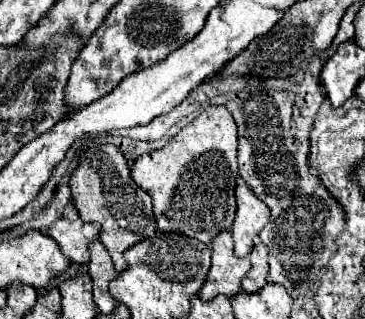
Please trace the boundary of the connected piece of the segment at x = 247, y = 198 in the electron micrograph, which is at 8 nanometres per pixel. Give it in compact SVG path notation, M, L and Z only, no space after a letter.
M242 181L236 187L236 217L232 223L234 253L246 257L258 239L260 229L270 221L270 209Z

